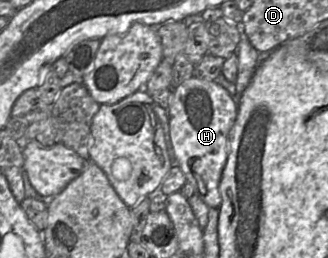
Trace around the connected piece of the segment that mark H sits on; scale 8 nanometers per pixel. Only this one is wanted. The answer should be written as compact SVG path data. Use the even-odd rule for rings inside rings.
M191 77L173 88L168 107L170 137L177 164L210 208L221 205L220 181L229 151L229 133L238 110L236 98L215 81Z

